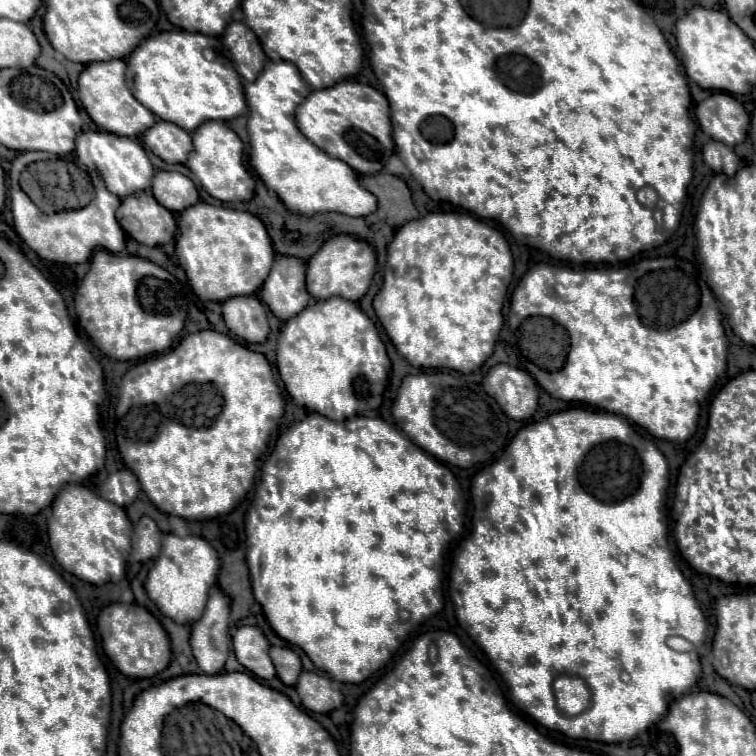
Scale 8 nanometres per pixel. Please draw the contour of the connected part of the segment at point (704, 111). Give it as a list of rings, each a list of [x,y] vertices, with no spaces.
[[[716,93],[704,99],[696,107],[696,119],[706,135],[730,147],[746,139],[746,131],[750,125],[750,117],[744,111],[742,103],[738,103],[728,93]]]

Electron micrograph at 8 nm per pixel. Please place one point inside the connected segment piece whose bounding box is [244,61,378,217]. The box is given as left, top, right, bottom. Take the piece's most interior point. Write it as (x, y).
(308, 181)

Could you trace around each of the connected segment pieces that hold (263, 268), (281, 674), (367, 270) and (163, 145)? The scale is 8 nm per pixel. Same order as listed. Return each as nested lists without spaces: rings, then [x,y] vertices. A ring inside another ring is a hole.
[[[200,201],[178,215],[178,229],[176,257],[200,299],[222,303],[230,297],[252,295],[262,287],[274,263],[274,247],[258,217]]]
[[[272,647],[272,649],[270,649],[270,657],[272,657],[272,661],[274,661],[278,679],[280,679],[284,685],[296,685],[298,675],[300,675],[300,671],[302,671],[300,657],[298,657],[292,649],[288,649],[288,647]]]
[[[336,235],[334,239],[328,239],[314,257],[308,259],[308,271],[306,271],[308,293],[318,301],[326,301],[326,297],[340,295],[346,297],[348,301],[358,303],[366,295],[372,283],[374,265],[376,255],[366,241],[358,241],[352,235]]]
[[[156,121],[156,125],[142,135],[142,143],[166,163],[186,163],[192,149],[190,133],[168,121]]]

